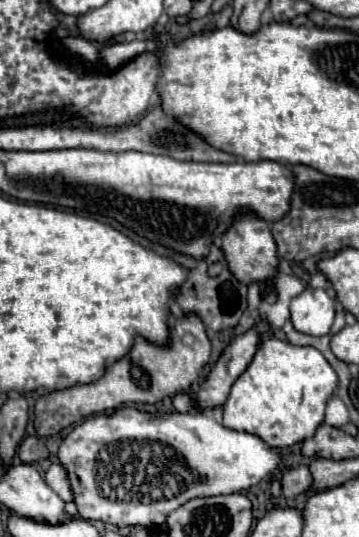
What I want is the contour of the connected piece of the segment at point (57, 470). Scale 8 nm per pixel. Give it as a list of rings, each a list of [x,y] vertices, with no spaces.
[[[51,465],[47,469],[47,473],[45,473],[45,481],[63,501],[71,501],[73,493],[71,493],[71,487],[69,487],[67,473],[65,473],[65,469],[61,465]]]

